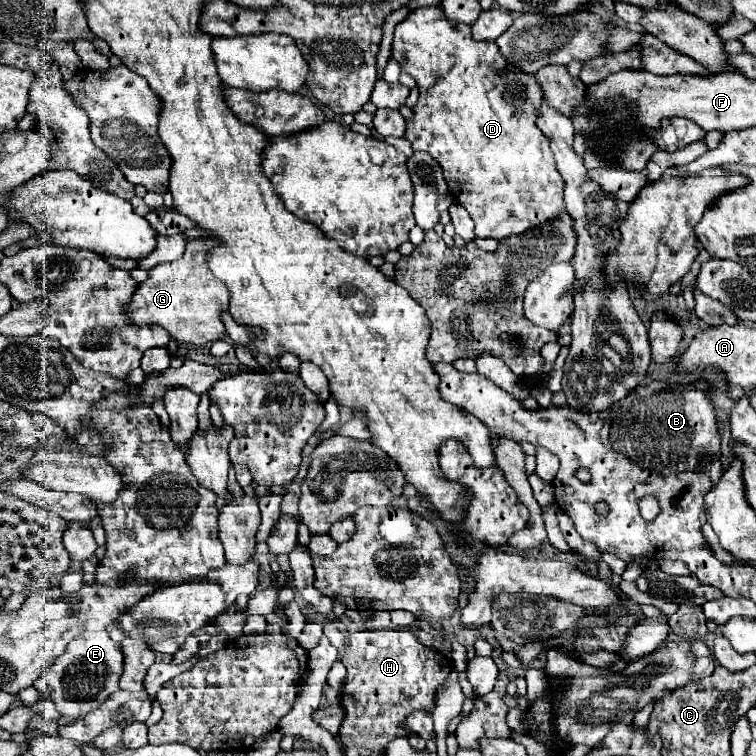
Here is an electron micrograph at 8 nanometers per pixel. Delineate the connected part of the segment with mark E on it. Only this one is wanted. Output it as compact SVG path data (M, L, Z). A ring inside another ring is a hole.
M100 631L100 633L82 633L80 637L76 637L68 645L66 653L60 655L60 659L56 659L50 671L46 671L44 679L48 683L58 713L64 719L74 721L100 707L104 699L108 699L108 695L118 689L122 671L124 671L124 655L120 651L120 645L112 641L106 631Z

